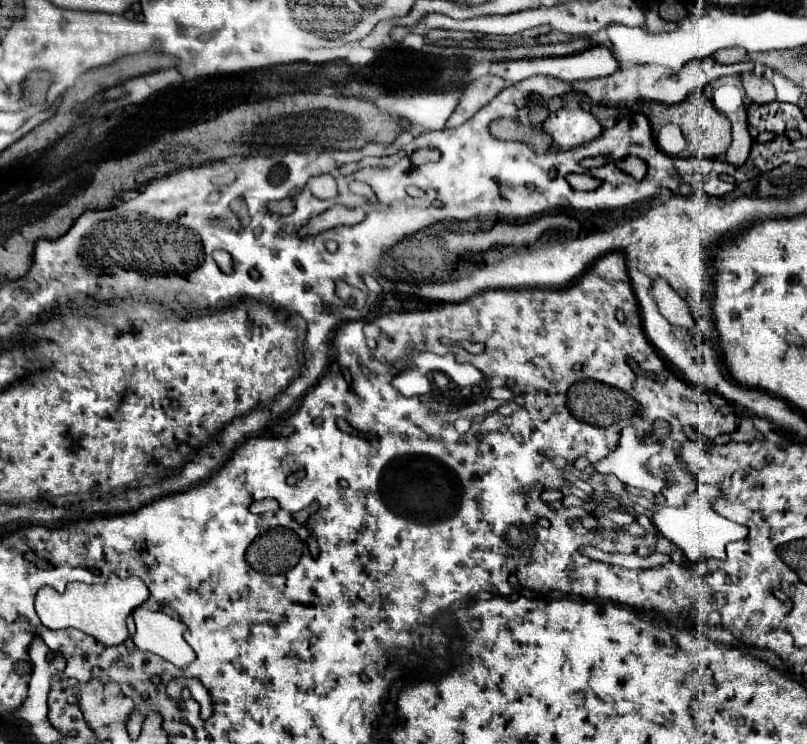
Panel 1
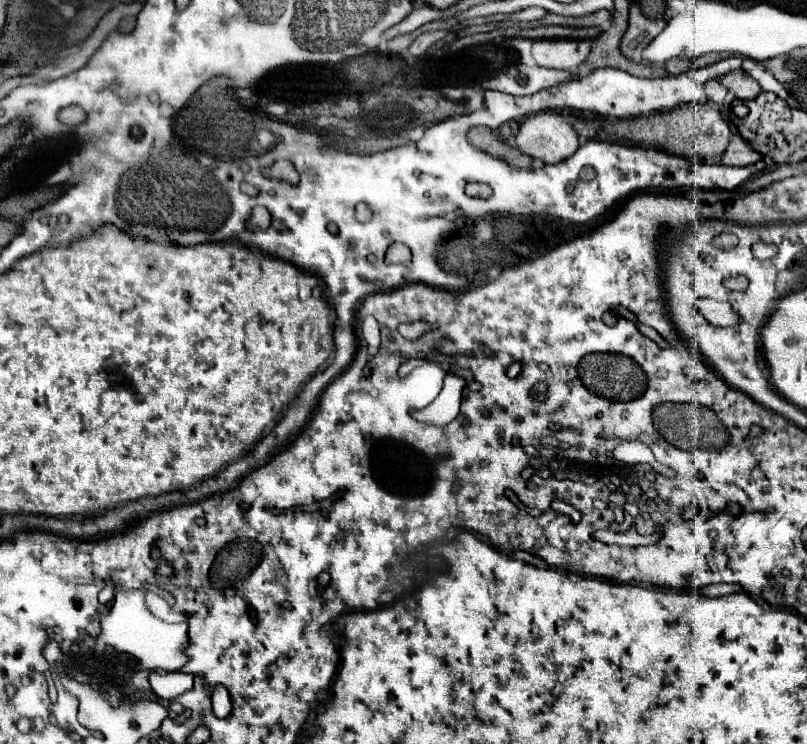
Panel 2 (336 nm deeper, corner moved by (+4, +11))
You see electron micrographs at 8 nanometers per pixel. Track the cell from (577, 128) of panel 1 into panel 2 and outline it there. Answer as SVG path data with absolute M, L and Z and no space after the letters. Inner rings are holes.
M556 111L529 116L516 135L516 145L544 163L558 163L570 157L580 141L574 127Z

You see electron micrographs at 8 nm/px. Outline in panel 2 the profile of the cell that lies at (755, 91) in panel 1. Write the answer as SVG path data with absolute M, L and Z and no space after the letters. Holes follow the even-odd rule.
M742 69L724 75L720 81L722 81L724 87L728 87L728 91L734 93L738 99L754 99L754 97L758 97L758 93L762 91L760 83L758 83L756 79L752 79L748 73L744 73Z

